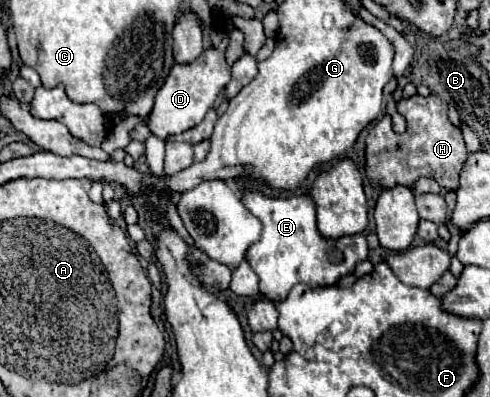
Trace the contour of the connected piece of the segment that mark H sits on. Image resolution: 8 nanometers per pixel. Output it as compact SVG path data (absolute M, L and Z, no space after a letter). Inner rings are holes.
M415 94L413 98L399 100L397 112L407 120L407 130L403 134L395 134L391 130L391 116L387 114L367 134L367 144L375 146L367 152L367 176L381 188L393 188L399 184L411 188L417 178L429 176L445 190L457 190L459 172L467 160L467 148L461 130L447 118L447 104L435 94L429 94L427 98Z

